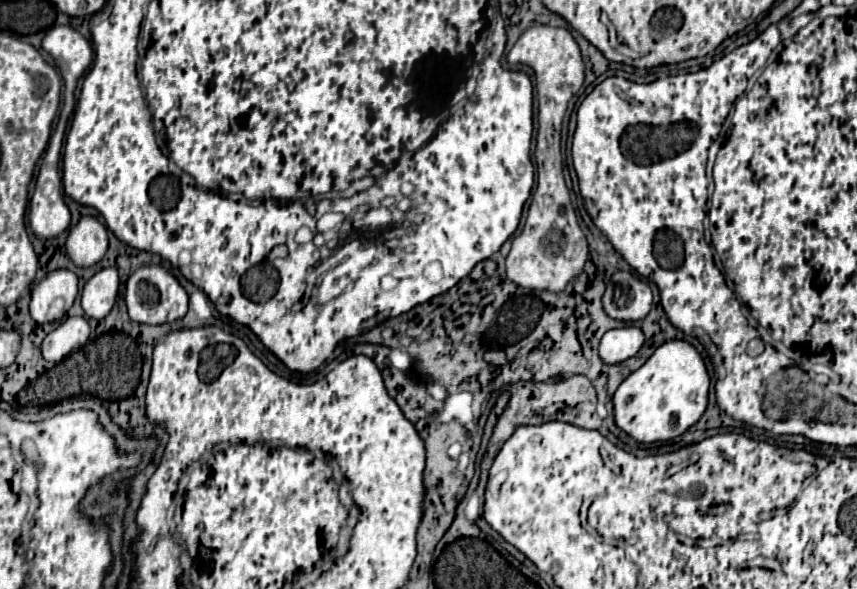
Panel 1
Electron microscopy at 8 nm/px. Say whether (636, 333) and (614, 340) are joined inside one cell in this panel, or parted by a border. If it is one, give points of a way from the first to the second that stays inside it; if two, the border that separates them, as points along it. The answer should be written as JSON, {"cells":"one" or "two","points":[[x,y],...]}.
{"cells":"one","points":[[626,340]]}

